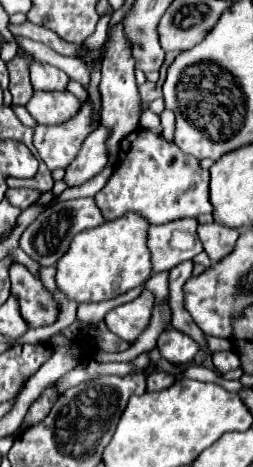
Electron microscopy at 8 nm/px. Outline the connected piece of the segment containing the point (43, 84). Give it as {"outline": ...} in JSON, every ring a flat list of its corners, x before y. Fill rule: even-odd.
{"outline":[[38,60,30,64,30,80,34,90,48,90,48,92,62,92,70,82,70,78,62,70,50,64,42,64]]}

